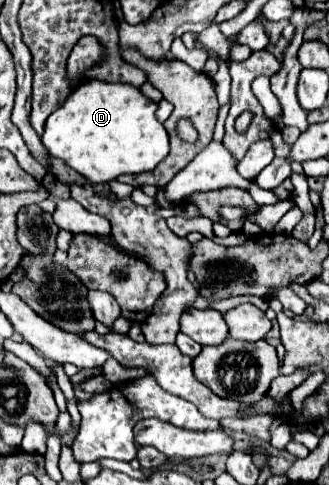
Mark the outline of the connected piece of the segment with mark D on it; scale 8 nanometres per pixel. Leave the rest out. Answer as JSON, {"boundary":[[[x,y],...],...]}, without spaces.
{"boundary":[[[90,79],[80,83],[68,99],[46,119],[42,143],[52,157],[64,161],[68,167],[84,175],[92,185],[114,181],[126,173],[152,171],[168,155],[168,133],[160,121],[156,121],[156,103],[140,93],[140,89],[128,83],[106,83]]]}

